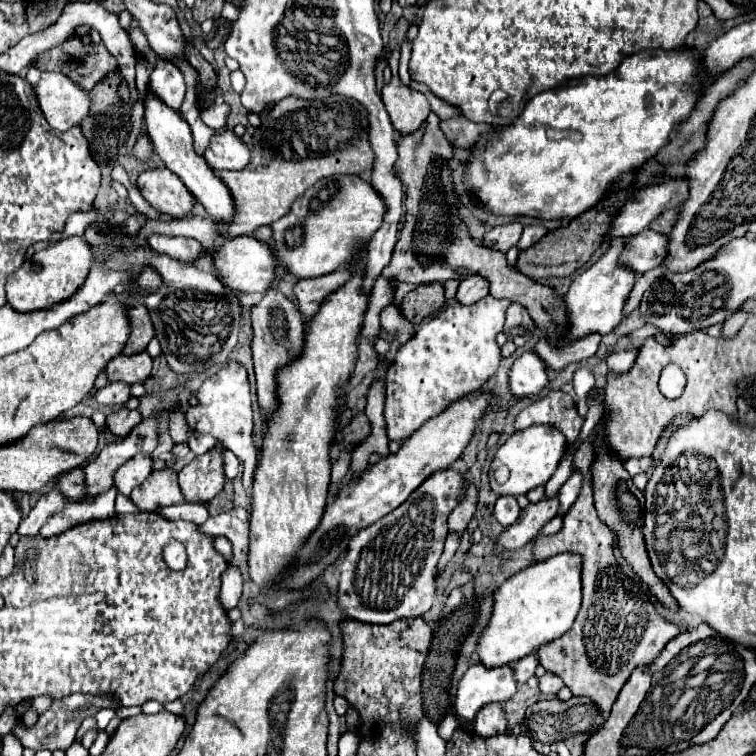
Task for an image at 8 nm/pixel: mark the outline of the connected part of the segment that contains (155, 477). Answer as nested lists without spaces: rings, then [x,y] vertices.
[[[172,469],[152,471],[146,481],[132,491],[130,499],[140,511],[156,511],[164,505],[186,503],[186,497],[178,485],[178,471]]]

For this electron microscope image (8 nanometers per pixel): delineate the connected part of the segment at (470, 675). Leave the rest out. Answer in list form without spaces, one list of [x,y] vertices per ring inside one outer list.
[[[474,663],[458,683],[454,711],[460,721],[474,721],[476,713],[488,703],[506,703],[514,697],[518,685],[510,665],[488,669]]]

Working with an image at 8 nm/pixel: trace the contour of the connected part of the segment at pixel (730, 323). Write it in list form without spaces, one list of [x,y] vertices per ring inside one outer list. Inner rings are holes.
[[[734,313],[728,321],[726,321],[726,325],[724,325],[724,329],[722,329],[722,335],[724,337],[732,337],[734,333],[738,333],[738,329],[744,325],[744,321],[746,321],[746,317],[748,317],[748,313]]]

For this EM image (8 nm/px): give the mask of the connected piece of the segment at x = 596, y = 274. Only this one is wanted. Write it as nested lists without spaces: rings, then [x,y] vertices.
[[[624,237],[612,239],[606,253],[592,267],[574,275],[572,285],[570,285],[568,293],[564,295],[566,309],[570,315],[570,331],[562,341],[570,343],[570,341],[576,341],[588,333],[606,335],[606,333],[614,331],[614,327],[618,327],[618,323],[622,321],[622,309],[624,309],[624,305],[630,297],[630,291],[634,289],[636,277],[638,277],[636,271],[632,271],[630,267],[620,263],[624,249],[626,249]]]

